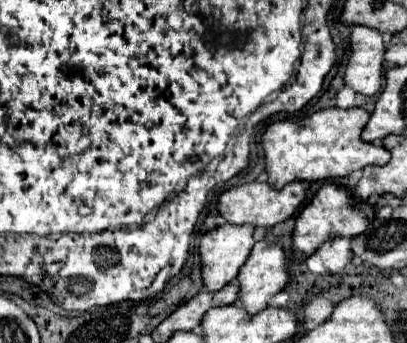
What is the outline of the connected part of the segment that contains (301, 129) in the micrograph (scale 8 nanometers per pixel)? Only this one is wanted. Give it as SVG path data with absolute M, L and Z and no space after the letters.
M352 107L352 109L322 109L304 119L288 119L272 123L262 135L264 159L268 185L282 189L292 181L324 181L338 179L352 171L364 169L366 165L386 165L390 153L382 145L364 143L360 133L368 123L370 113Z

